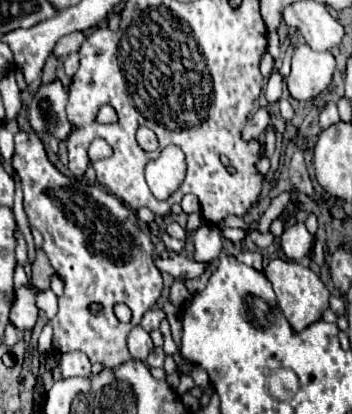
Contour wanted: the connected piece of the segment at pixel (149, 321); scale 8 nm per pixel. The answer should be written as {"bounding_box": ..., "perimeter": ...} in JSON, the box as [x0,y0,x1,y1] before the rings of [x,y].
{"bounding_box":[141,308,165,332],"perimeter":[[[151,308],[151,310],[145,312],[145,316],[143,316],[143,320],[141,320],[141,326],[143,326],[147,332],[157,330],[163,318],[165,318],[165,312],[163,312],[161,308]]]}

